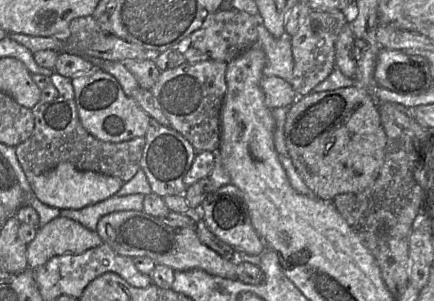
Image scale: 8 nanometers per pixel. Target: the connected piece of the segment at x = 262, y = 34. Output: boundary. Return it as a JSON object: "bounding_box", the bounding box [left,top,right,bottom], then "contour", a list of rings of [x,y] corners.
{"bounding_box":[258,17,293,82],"contour":[[[258,17],[258,45],[266,53],[266,65],[263,69],[264,76],[280,77],[291,82],[293,77],[293,55],[291,36],[284,34],[281,37],[272,36],[265,26],[259,22]]]}

